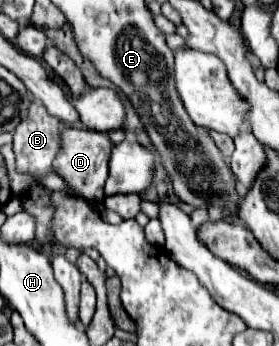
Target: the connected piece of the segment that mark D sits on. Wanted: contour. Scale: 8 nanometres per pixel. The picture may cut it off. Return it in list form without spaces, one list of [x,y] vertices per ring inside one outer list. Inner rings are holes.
[[[63,128],[61,130],[61,152],[53,160],[53,168],[67,180],[67,184],[89,200],[103,200],[103,184],[109,176],[109,158],[113,142],[107,134],[85,130],[85,128]]]

